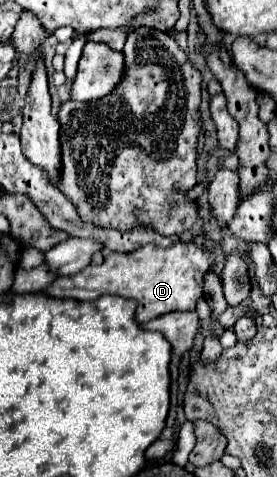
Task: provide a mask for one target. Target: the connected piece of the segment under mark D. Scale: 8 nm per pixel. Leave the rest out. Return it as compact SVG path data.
M179 240L171 248L161 248L155 244L145 244L129 254L111 252L101 266L89 264L77 274L57 278L45 294L55 298L73 300L95 300L103 294L117 294L123 298L137 300L137 320L141 324L175 310L195 310L197 302L203 298L205 274L215 266L215 252L193 242Z

